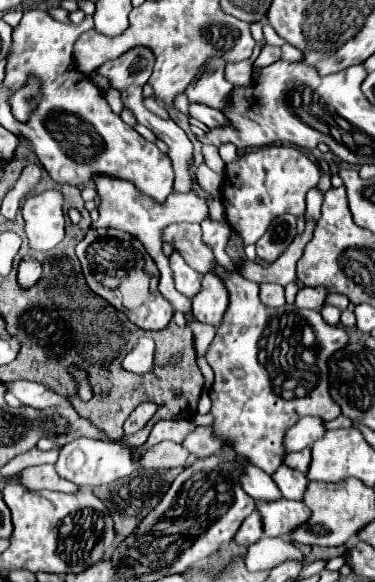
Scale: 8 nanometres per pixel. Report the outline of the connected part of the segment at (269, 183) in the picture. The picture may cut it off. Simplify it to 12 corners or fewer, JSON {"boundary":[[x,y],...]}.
{"boundary":[[294,146],[226,164],[222,204],[244,244],[304,216],[320,168]]}

